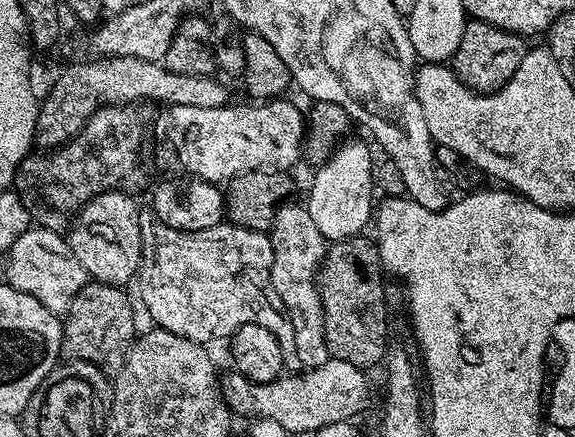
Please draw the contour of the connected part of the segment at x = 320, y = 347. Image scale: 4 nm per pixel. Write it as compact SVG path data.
M283 204L276 212L274 224L268 233L272 244L272 288L276 288L276 296L284 300L286 315L292 320L292 332L296 332L296 356L297 365L302 368L311 368L322 365L330 360L332 355L326 343L326 332L324 328L324 308L322 307L322 294L318 291L318 267L326 259L328 243L320 228L316 228L312 216L308 216L305 205L290 206Z

